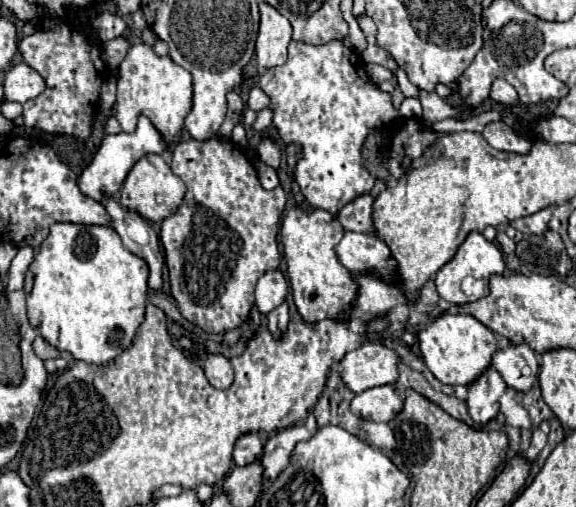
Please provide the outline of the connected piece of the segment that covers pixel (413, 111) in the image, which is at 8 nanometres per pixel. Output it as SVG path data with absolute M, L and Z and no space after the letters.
M405 98L401 108L399 108L399 114L403 118L421 118L421 114L423 114L421 102L417 98Z

